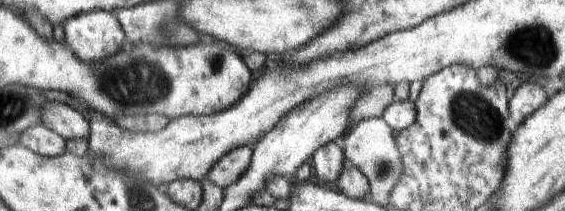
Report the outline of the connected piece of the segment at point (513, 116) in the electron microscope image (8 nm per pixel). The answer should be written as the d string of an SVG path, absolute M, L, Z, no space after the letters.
M525 82L519 86L509 100L509 116L506 127L513 131L538 107L548 99L544 88L535 82Z

